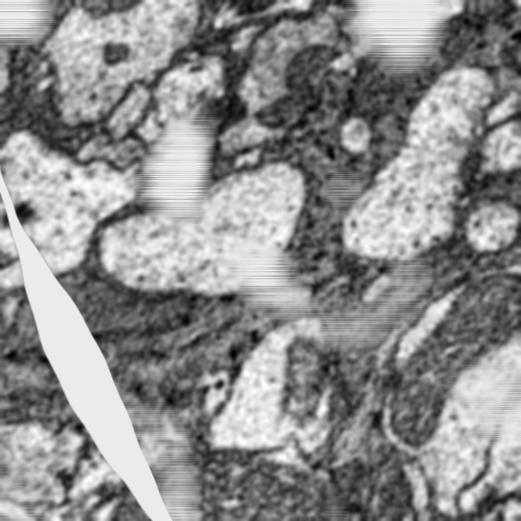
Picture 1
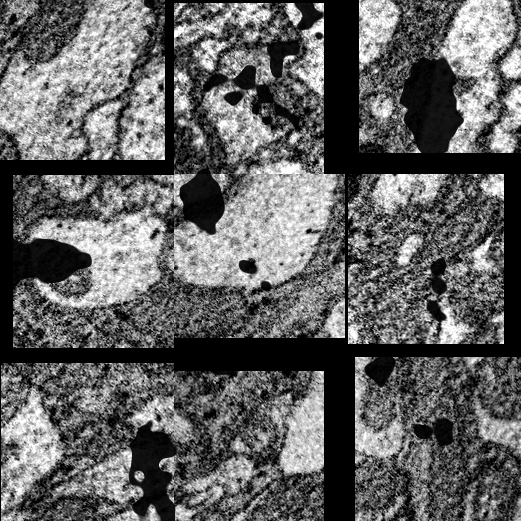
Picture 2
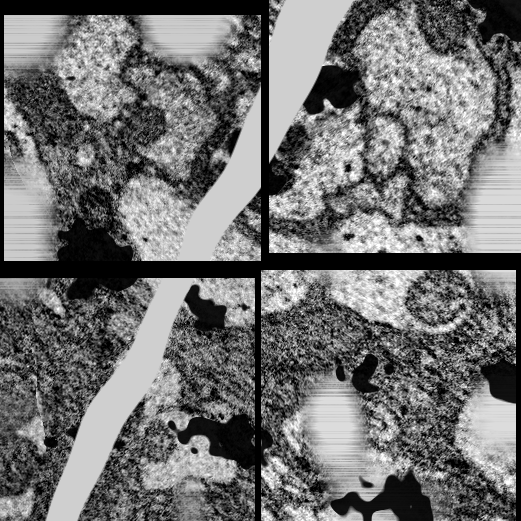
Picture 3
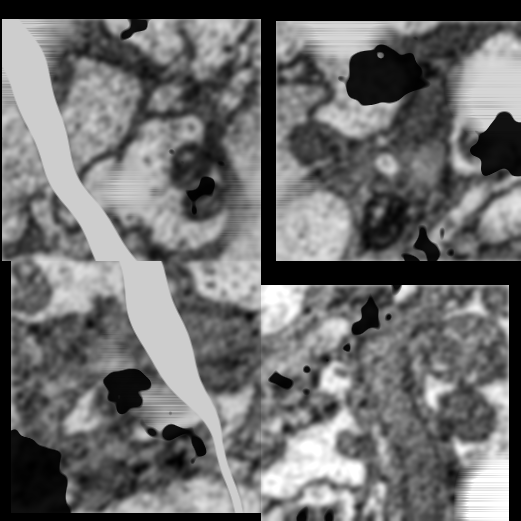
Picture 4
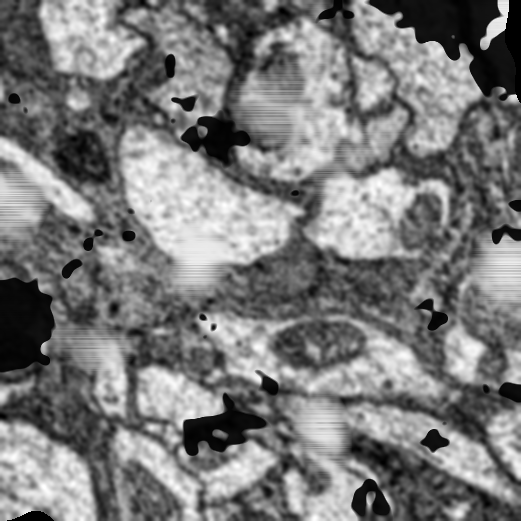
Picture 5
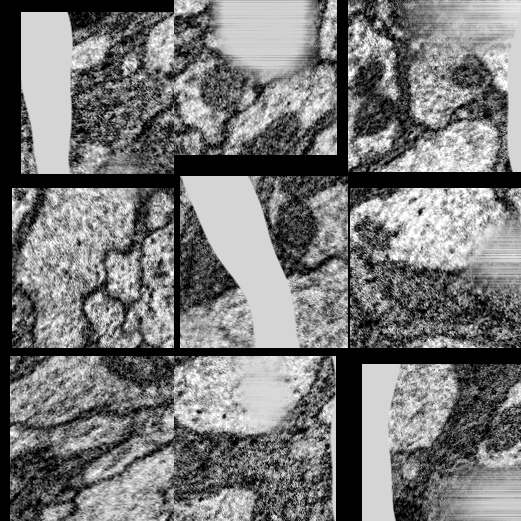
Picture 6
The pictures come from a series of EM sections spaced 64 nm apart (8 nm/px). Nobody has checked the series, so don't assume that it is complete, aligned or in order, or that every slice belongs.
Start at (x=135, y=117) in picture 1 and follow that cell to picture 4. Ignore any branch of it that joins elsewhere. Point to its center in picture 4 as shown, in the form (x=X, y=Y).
(x=96, y=188)

